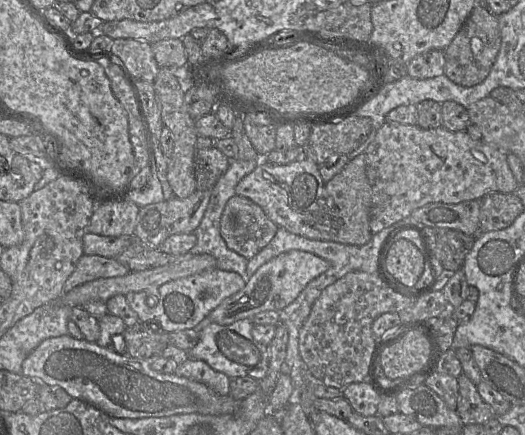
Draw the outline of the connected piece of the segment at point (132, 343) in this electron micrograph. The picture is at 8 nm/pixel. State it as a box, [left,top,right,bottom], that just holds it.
[124,322,170,360]

